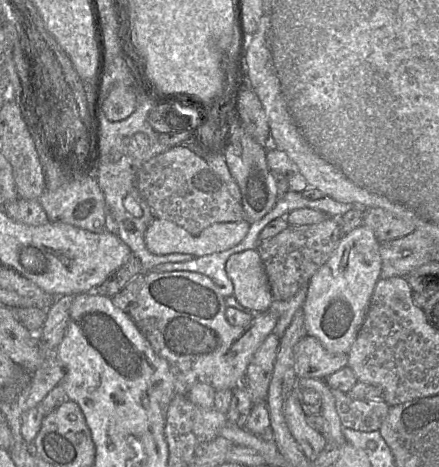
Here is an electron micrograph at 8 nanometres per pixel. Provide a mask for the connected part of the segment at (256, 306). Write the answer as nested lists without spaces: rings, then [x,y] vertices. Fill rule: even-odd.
[[[257,249],[231,255],[225,271],[233,283],[233,296],[243,307],[254,314],[269,310],[274,298]]]

